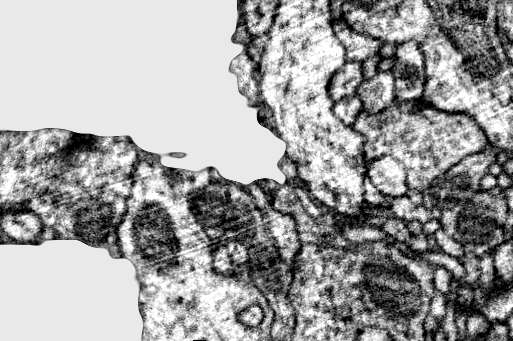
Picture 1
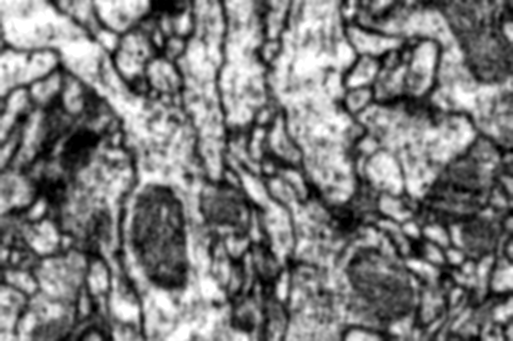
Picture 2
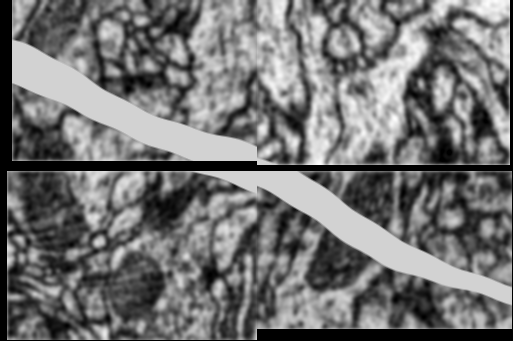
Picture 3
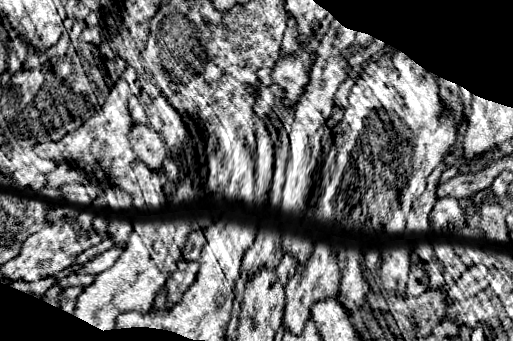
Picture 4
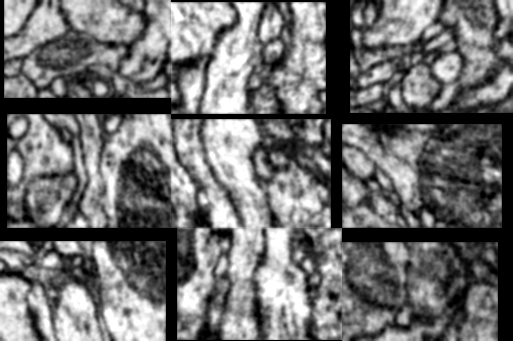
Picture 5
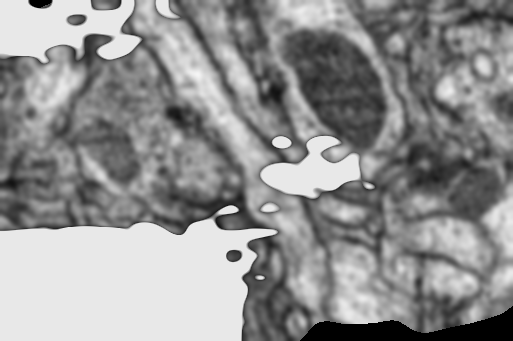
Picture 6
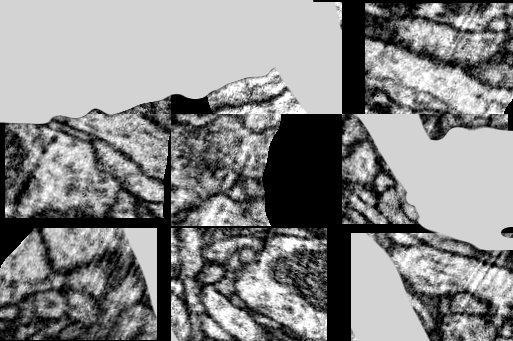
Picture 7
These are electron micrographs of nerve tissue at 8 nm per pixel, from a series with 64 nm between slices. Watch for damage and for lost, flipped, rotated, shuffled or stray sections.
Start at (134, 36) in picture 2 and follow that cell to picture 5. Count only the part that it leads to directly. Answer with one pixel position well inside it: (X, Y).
(145, 64)

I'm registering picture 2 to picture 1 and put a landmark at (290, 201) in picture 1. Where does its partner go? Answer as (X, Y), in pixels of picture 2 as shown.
(284, 193)

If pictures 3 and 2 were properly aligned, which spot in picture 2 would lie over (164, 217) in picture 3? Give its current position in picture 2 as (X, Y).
(340, 203)

